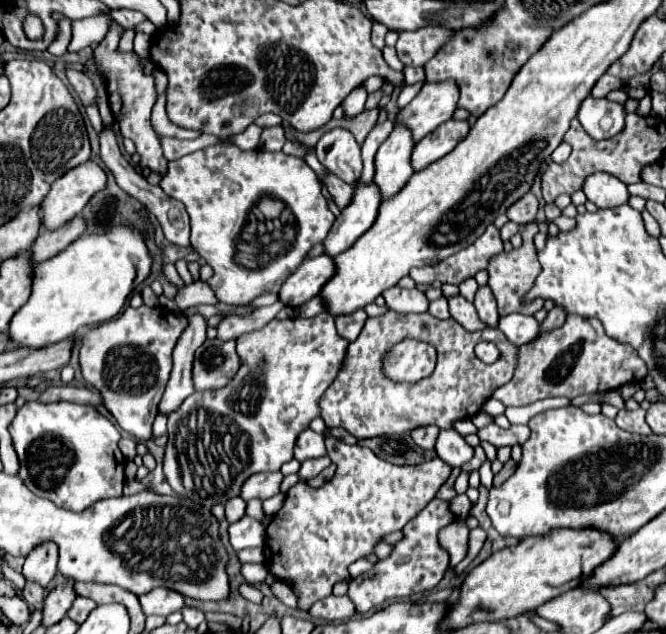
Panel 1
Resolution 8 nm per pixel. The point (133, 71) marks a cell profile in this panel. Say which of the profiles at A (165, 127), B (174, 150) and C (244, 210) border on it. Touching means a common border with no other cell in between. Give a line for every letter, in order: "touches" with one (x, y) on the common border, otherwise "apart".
A: touches (149, 118)
B: touches (162, 150)
C: touches (166, 169)

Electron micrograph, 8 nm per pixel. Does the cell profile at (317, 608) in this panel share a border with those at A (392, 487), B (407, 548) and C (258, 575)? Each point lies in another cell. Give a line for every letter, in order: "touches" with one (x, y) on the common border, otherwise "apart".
A: touches (319, 600)
B: touches (352, 602)
C: apart

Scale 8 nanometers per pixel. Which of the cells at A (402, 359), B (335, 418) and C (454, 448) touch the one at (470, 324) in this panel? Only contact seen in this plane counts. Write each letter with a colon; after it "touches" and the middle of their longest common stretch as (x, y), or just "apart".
A: apart
B: touches (464, 327)
C: apart

